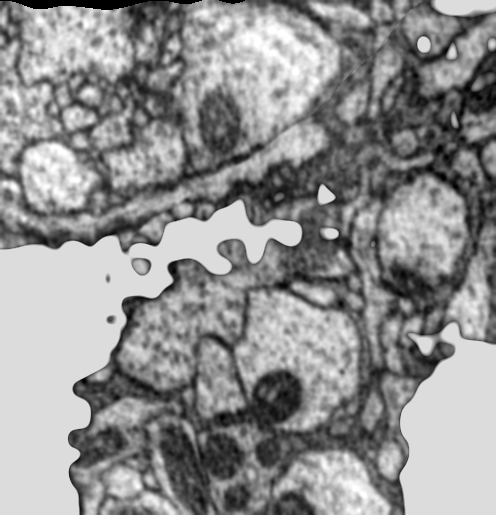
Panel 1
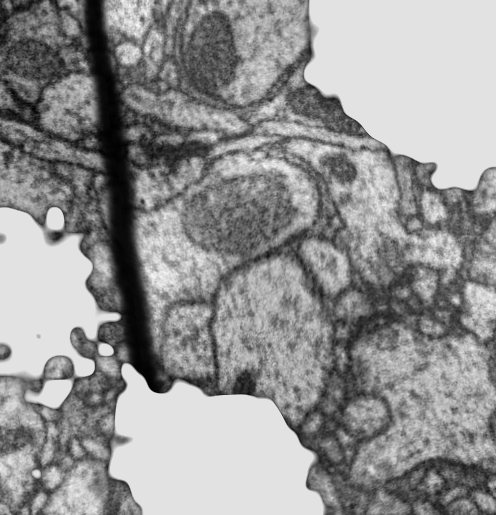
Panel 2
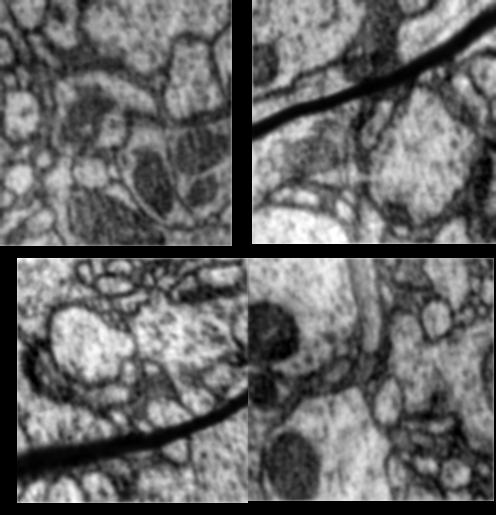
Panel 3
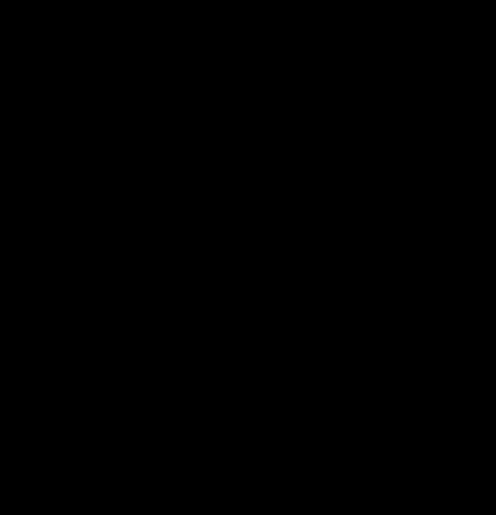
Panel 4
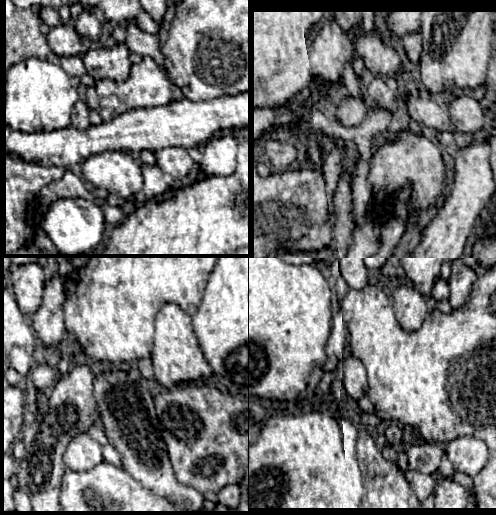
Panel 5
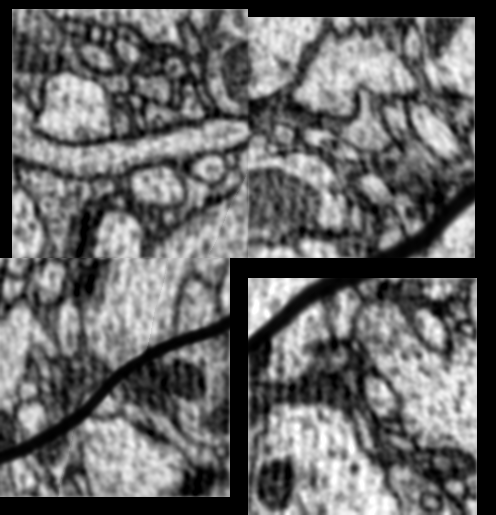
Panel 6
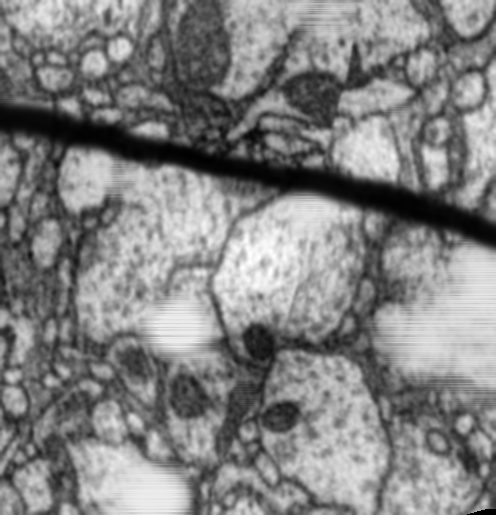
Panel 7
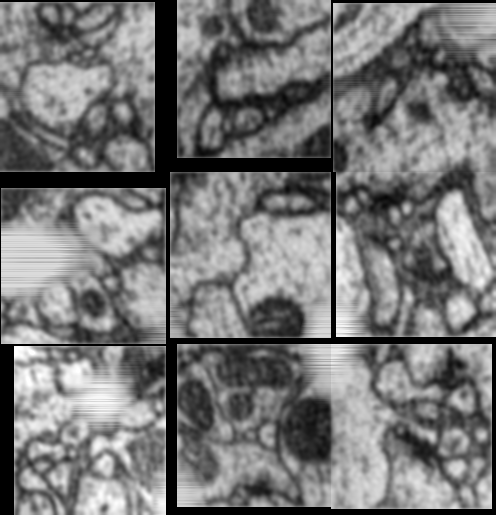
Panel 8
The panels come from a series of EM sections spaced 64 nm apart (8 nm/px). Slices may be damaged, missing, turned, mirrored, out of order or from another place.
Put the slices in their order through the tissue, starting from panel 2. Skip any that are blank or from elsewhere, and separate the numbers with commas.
2, 7, 6, 5, 1, 3, 8

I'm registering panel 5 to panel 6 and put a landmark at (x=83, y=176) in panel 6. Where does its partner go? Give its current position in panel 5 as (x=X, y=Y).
(x=33, y=164)

